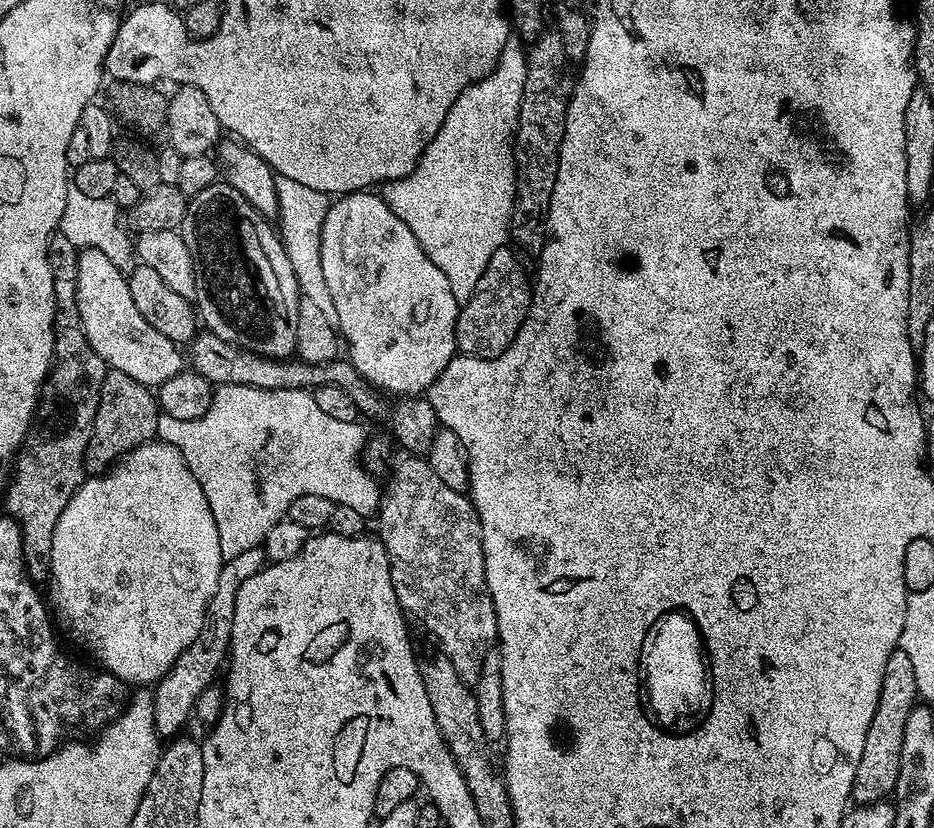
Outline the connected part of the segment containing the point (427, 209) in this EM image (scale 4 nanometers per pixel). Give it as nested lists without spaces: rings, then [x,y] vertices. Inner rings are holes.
[[[509,35],[496,68],[458,94],[446,122],[434,134],[414,170],[386,188],[390,210],[410,226],[430,262],[450,278],[454,298],[460,304],[474,294],[486,262],[490,262],[494,250],[505,247],[510,236],[516,197],[514,137],[522,90],[526,90],[527,65],[525,41]]]

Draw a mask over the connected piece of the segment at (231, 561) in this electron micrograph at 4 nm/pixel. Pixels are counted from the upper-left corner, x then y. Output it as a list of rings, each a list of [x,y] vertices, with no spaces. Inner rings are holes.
[[[263,547],[242,550],[242,554],[234,554],[225,559],[222,570],[218,574],[218,586],[214,590],[214,598],[210,598],[208,616],[204,619],[204,628],[178,654],[178,662],[170,666],[170,670],[163,676],[159,684],[155,685],[152,705],[154,706],[154,726],[161,738],[172,738],[189,719],[193,719],[196,703],[202,690],[213,687],[217,683],[216,675],[221,675],[232,647],[232,631],[234,630],[234,608],[238,602],[238,590],[242,590],[242,582],[246,578],[254,578],[266,567],[266,557]]]

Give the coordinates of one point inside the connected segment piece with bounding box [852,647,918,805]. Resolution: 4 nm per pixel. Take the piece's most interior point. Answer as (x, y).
(877, 774)

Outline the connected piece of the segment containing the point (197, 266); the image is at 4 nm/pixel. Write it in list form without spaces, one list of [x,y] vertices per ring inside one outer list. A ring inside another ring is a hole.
[[[217,182],[206,186],[206,190],[201,190],[199,194],[188,197],[184,221],[180,224],[178,231],[180,235],[183,236],[186,242],[186,250],[190,250],[190,258],[194,262],[194,270],[196,271],[196,295],[194,297],[194,304],[198,309],[198,316],[202,321],[203,327],[207,329],[207,331],[217,335],[218,338],[236,344],[237,347],[247,352],[255,352],[259,356],[282,360],[291,357],[293,353],[295,353],[296,325],[293,317],[290,315],[290,308],[288,312],[287,306],[284,305],[284,288],[280,285],[280,280],[276,277],[276,272],[272,269],[272,264],[268,261],[267,254],[264,253],[264,244],[260,241],[260,232],[256,229],[256,220],[258,221],[256,209],[250,206],[250,202],[246,202],[246,198],[242,198],[242,194],[238,194],[238,190],[234,190],[234,186],[230,186],[227,182]]]

